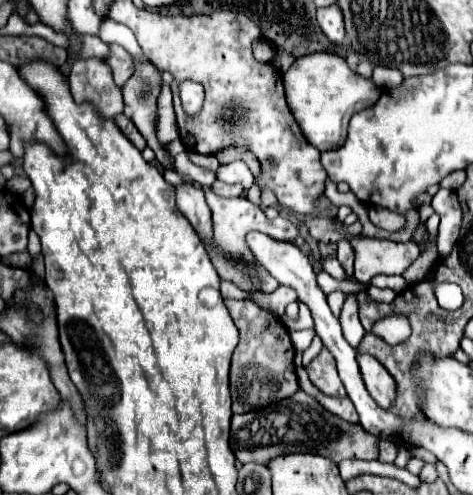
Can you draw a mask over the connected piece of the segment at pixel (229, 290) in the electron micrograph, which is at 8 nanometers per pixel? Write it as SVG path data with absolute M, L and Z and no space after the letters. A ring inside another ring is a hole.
M222 281L220 291L222 291L222 297L230 297L230 299L244 299L244 291L240 291L240 289L238 289L234 283L230 283L230 281Z

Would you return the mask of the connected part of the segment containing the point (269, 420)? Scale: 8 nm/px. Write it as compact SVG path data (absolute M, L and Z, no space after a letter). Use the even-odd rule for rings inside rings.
M298 389L292 397L278 401L276 405L244 415L234 415L230 433L230 447L236 459L240 463L256 461L262 465L268 465L268 461L290 453L318 453L322 457L332 457L334 463L342 459L376 459L378 441L380 439L366 433L360 425L352 425L328 413L302 389Z

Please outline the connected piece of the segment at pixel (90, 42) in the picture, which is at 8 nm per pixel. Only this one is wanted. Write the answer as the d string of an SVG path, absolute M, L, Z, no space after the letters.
M90 35L82 37L82 51L80 51L82 57L100 57L100 59L104 59L104 57L108 57L108 49L110 49L110 45L100 41L98 37L90 37Z

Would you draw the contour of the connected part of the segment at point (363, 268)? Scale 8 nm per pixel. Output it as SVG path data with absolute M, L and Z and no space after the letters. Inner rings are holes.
M354 235L350 245L356 253L354 277L360 283L368 283L374 275L402 275L420 255L420 247L414 241L394 243L388 239L370 239Z

